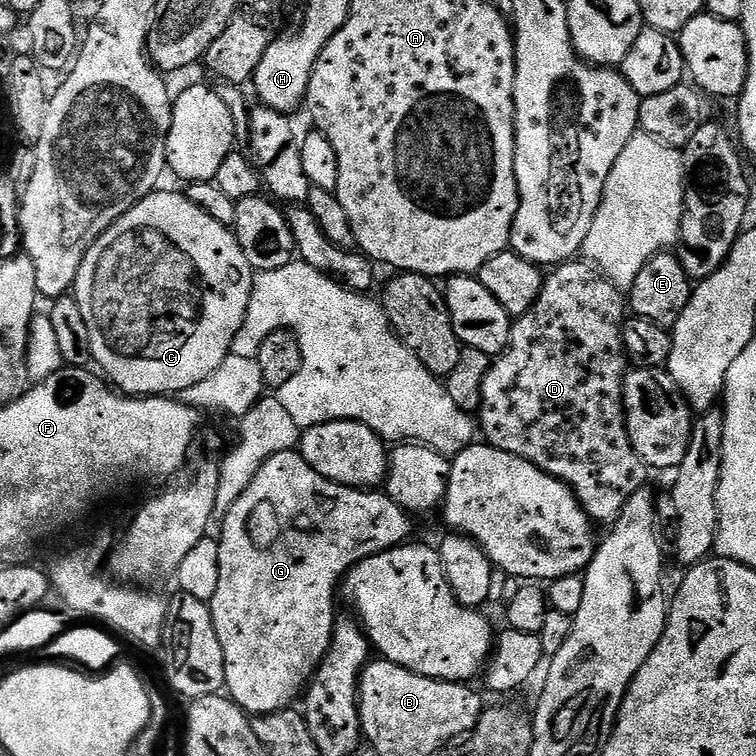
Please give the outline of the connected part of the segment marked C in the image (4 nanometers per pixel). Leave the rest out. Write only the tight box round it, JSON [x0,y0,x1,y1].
[74,190,254,396]

